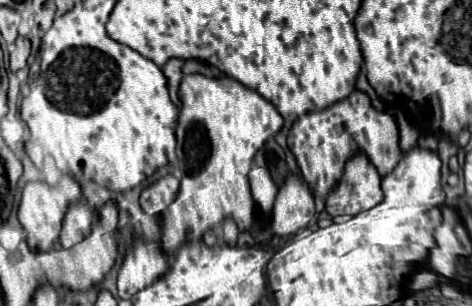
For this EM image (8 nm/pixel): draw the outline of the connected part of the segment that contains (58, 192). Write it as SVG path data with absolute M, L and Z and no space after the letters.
M65 175L53 187L47 185L47 183L27 183L25 189L23 189L21 203L19 203L17 219L19 219L21 227L27 233L27 245L29 245L29 249L35 249L35 253L51 251L55 247L55 243L57 243L65 209L69 207L69 203L79 201L79 199L81 199L81 187L79 187L79 183L71 175Z

